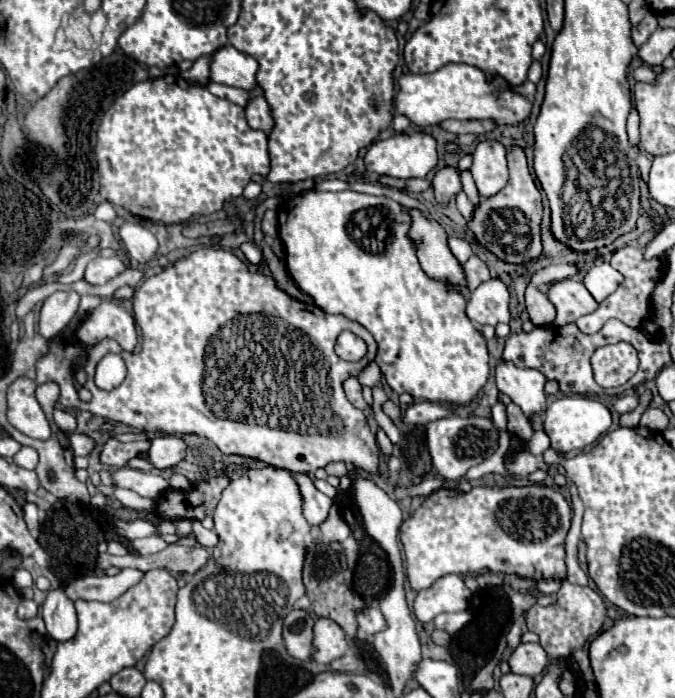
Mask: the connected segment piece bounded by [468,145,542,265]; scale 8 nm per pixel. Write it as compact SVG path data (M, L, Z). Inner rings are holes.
M512 145L508 153L508 169L510 169L510 179L506 187L494 197L480 197L480 203L474 207L474 215L468 221L468 229L476 237L476 241L486 251L496 255L500 261L512 263L512 265L524 265L542 257L542 237L540 237L542 195L536 187L534 175L530 173L526 153L520 145ZM514 211L524 213L528 223L522 223L522 219L518 221L516 217L512 217Z

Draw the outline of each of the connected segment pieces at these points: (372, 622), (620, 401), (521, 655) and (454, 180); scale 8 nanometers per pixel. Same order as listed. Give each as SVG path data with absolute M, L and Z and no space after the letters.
M364 607L358 613L358 625L366 631L366 635L376 635L376 631L384 631L384 615L380 615L378 607Z
M622 395L622 397L616 399L614 409L616 409L618 413L628 413L628 411L632 411L636 405L638 405L638 397L636 397L636 395Z
M520 643L512 651L508 663L512 673L536 677L548 665L548 655L544 655L544 649L540 647L540 643Z
M444 167L440 169L434 179L432 179L432 187L436 193L436 199L440 203L448 201L450 197L458 195L462 191L462 183L460 183L460 171L454 167Z

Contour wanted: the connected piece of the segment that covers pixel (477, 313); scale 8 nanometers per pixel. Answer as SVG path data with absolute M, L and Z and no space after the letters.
M490 279L472 291L466 315L476 325L496 325L510 321L510 295L500 279Z

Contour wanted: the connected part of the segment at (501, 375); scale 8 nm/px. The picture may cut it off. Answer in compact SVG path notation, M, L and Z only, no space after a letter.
M496 363L496 385L500 393L506 393L512 403L516 403L526 417L544 415L546 395L544 395L544 375L534 369L518 369L512 363Z

